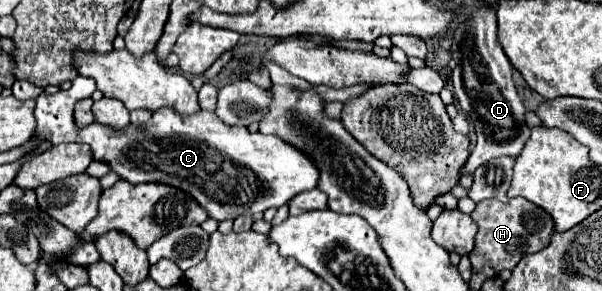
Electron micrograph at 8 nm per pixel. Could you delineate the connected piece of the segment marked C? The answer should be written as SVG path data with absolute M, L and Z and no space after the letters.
M76 77L72 81L72 87L59 90L58 93L40 93L36 97L34 117L36 117L36 129L34 129L34 147L36 151L40 143L50 141L52 145L58 143L86 143L90 145L92 159L102 161L110 165L110 171L114 171L122 181L128 181L132 185L138 183L164 183L176 189L182 189L184 193L190 193L198 205L208 213L208 217L222 221L222 219L234 219L242 213L260 213L270 207L282 207L290 201L290 197L314 189L318 183L318 171L316 165L298 149L292 145L286 145L286 141L274 137L274 135L262 135L262 133L250 133L246 127L230 127L222 123L214 113L210 111L196 111L192 115L180 115L172 107L162 107L152 113L150 121L134 127L126 125L126 129L112 129L102 123L90 123L84 129L78 129L74 123L74 105L80 99L91 97L97 90L96 82L88 77Z

